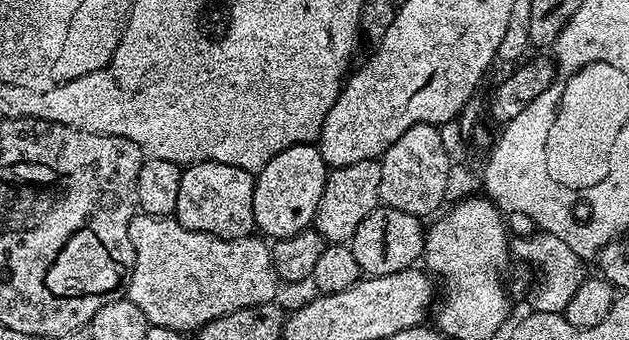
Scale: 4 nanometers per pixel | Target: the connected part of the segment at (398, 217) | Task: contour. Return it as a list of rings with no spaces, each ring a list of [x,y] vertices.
[[[379,204],[368,216],[364,216],[364,224],[356,228],[349,240],[352,256],[356,256],[356,264],[360,264],[363,275],[384,276],[392,272],[409,270],[414,262],[423,257],[426,249],[426,230],[423,219],[415,214],[400,212],[391,206]]]

